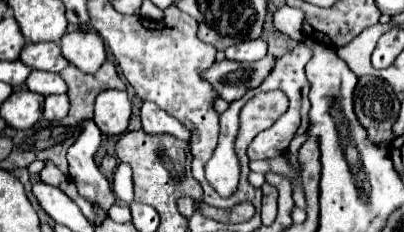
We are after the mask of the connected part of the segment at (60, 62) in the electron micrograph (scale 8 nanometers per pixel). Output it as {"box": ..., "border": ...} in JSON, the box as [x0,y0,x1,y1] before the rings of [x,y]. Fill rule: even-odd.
{"box":[20,42,68,72],"border":[[[56,42],[26,44],[20,54],[20,60],[34,70],[48,70],[48,72],[62,72],[68,66],[68,60],[62,56],[60,46]]]}

